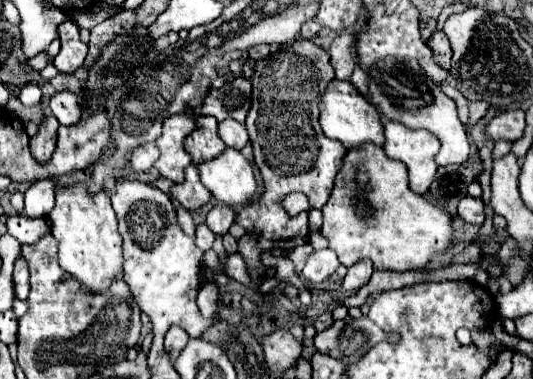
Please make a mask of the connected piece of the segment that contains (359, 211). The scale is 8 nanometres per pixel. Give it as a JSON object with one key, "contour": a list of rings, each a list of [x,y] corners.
{"contour":[[[375,144],[349,150],[343,158],[333,194],[323,206],[321,234],[347,268],[367,258],[375,270],[421,270],[455,246],[453,218],[409,190],[407,166],[399,160],[389,160],[385,150]]]}

